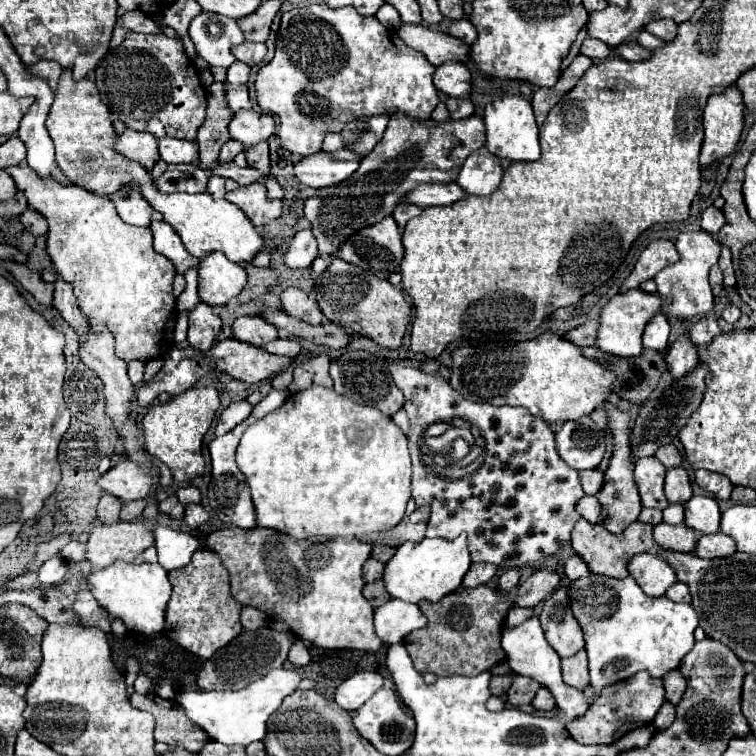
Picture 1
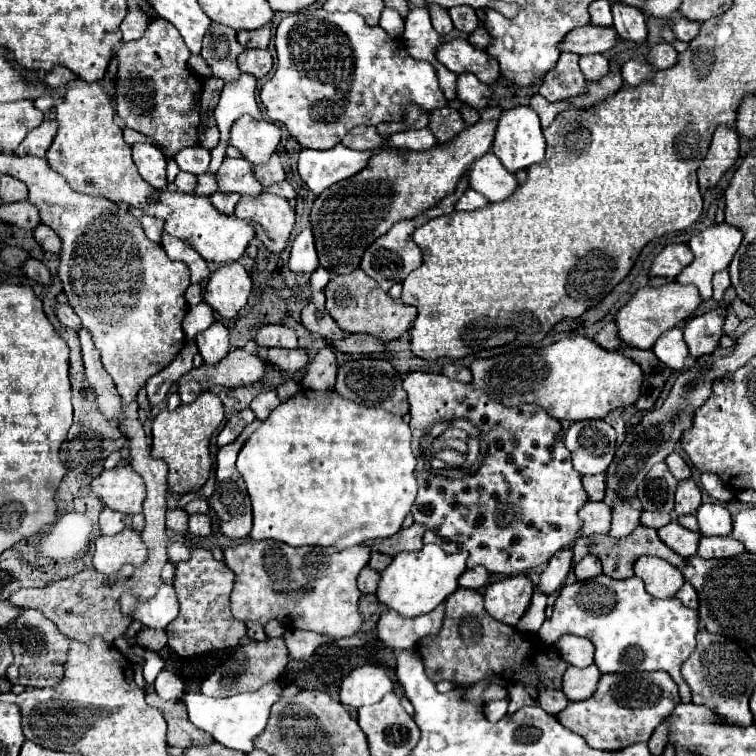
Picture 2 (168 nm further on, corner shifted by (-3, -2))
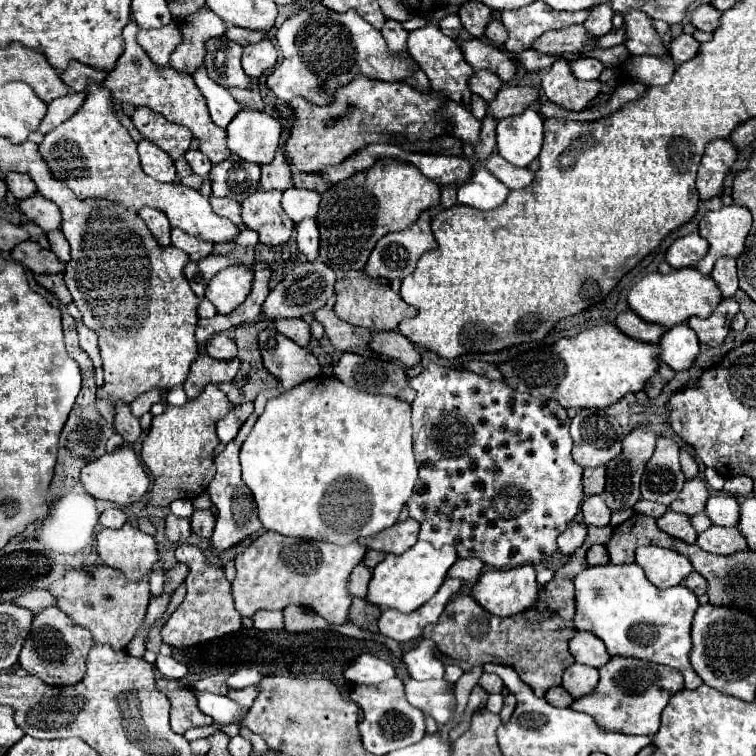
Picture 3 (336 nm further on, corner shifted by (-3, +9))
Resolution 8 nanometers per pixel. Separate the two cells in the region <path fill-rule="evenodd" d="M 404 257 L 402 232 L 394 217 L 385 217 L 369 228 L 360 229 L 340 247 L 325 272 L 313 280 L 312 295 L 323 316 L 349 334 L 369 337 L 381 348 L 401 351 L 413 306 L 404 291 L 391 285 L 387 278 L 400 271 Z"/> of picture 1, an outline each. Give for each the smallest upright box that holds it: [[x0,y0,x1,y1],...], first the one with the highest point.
[[337,217,405,280],[312,257,413,351]]

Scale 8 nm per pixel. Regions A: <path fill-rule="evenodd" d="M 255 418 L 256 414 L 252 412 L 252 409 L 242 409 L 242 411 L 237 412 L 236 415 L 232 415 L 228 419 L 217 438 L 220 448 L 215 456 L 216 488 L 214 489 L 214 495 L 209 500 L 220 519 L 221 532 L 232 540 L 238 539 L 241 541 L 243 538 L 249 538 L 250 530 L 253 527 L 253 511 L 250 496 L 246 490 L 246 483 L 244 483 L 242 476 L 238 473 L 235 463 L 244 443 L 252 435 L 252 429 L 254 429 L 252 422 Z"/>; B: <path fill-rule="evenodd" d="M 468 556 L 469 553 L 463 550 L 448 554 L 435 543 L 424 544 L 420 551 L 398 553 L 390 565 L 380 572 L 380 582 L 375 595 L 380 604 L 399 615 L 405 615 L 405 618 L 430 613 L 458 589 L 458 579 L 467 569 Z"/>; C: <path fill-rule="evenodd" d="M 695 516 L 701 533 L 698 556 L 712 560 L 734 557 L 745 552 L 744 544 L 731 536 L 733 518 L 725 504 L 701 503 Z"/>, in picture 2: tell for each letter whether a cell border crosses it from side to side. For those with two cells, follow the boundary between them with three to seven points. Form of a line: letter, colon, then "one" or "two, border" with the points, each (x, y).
A: two, border (251, 423), (233, 440), (220, 447)
B: one
C: two, border (730, 534), (715, 536), (701, 536)

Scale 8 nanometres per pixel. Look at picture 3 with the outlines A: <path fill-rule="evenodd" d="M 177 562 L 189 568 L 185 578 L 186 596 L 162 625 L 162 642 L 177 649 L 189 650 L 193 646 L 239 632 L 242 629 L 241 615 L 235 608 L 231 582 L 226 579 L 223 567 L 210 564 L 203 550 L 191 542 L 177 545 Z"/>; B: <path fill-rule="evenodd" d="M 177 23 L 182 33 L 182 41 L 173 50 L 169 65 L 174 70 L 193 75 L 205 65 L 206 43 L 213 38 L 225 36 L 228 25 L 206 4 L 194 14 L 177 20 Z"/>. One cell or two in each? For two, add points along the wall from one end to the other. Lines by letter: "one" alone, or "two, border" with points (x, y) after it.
A: one
B: one

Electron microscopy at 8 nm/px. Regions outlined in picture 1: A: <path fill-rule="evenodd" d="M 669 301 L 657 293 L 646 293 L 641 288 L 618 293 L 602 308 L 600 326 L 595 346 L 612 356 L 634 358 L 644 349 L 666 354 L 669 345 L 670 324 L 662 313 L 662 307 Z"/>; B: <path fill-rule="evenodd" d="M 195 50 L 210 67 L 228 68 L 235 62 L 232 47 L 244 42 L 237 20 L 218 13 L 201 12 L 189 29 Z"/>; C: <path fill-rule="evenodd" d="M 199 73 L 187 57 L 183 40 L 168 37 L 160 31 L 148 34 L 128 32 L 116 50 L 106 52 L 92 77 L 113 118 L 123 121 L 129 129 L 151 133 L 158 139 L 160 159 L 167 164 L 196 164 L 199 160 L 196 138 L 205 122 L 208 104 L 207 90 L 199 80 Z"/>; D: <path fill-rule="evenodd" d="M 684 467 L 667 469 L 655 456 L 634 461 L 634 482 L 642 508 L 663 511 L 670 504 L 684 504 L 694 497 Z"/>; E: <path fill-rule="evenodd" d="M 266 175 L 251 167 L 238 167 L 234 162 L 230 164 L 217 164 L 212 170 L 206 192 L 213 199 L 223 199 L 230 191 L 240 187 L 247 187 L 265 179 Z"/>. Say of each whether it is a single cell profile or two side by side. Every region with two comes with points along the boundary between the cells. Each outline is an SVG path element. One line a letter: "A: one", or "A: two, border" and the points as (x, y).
A: two, border (661, 312), (657, 312), (643, 329), (641, 343), (644, 348)
B: one
C: two, border (158, 139), (163, 136), (173, 136), (175, 138), (195, 141)
D: two, border (667, 469), (663, 491), (665, 498), (670, 503)
E: two, border (212, 175), (230, 177), (240, 185)

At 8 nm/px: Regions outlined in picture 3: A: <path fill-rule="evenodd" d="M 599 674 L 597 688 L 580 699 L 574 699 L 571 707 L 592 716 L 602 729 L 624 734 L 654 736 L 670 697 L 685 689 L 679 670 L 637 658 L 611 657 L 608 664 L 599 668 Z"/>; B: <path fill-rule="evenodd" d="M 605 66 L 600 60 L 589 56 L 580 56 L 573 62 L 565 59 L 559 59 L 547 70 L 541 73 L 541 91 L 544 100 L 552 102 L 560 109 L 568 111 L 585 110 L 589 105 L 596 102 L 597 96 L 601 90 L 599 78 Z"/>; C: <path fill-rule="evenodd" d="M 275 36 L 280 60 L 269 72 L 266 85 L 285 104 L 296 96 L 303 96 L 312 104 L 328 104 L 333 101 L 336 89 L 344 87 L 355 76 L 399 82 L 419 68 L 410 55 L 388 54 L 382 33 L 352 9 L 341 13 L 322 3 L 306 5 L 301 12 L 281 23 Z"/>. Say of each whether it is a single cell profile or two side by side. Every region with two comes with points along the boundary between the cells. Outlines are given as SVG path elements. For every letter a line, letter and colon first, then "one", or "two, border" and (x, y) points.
A: one
B: two, border (569, 62), (569, 70), (575, 77), (585, 80), (597, 80)
C: one

